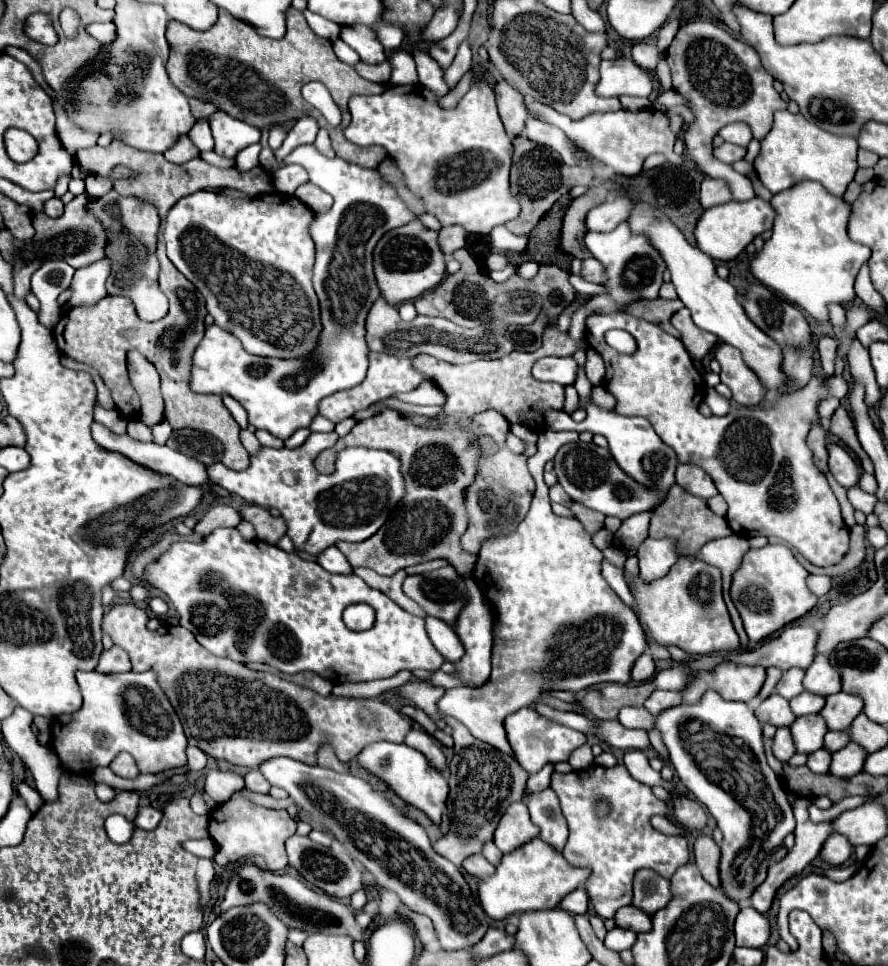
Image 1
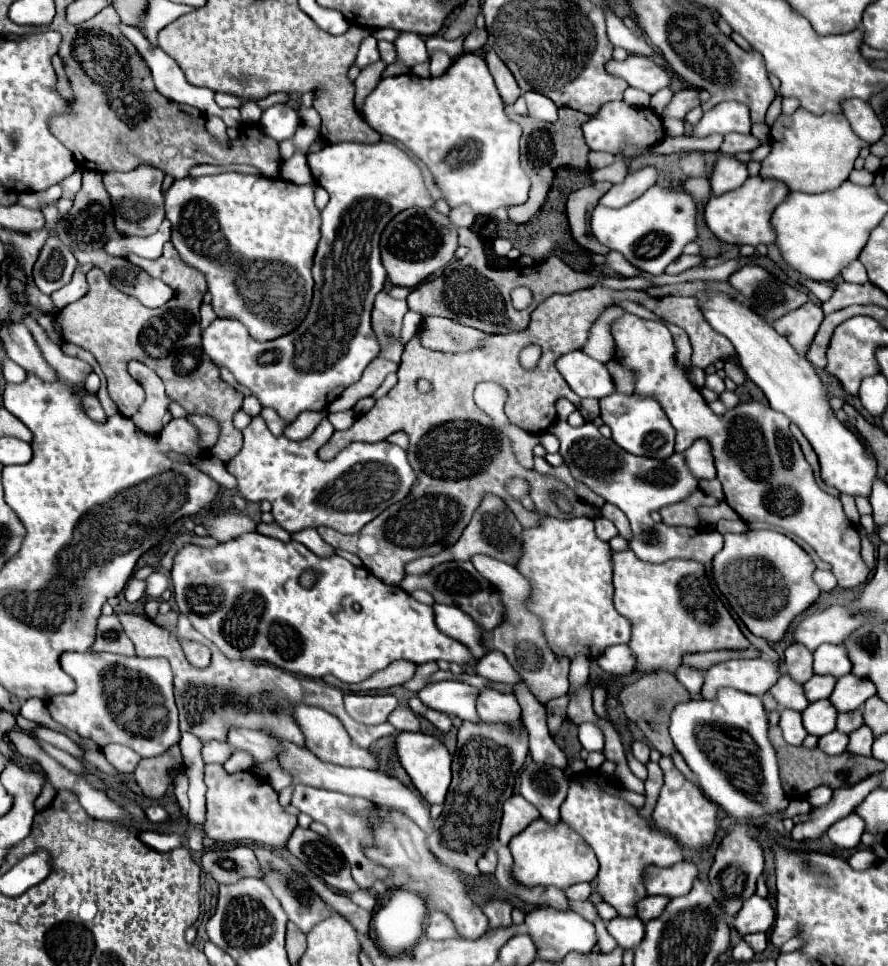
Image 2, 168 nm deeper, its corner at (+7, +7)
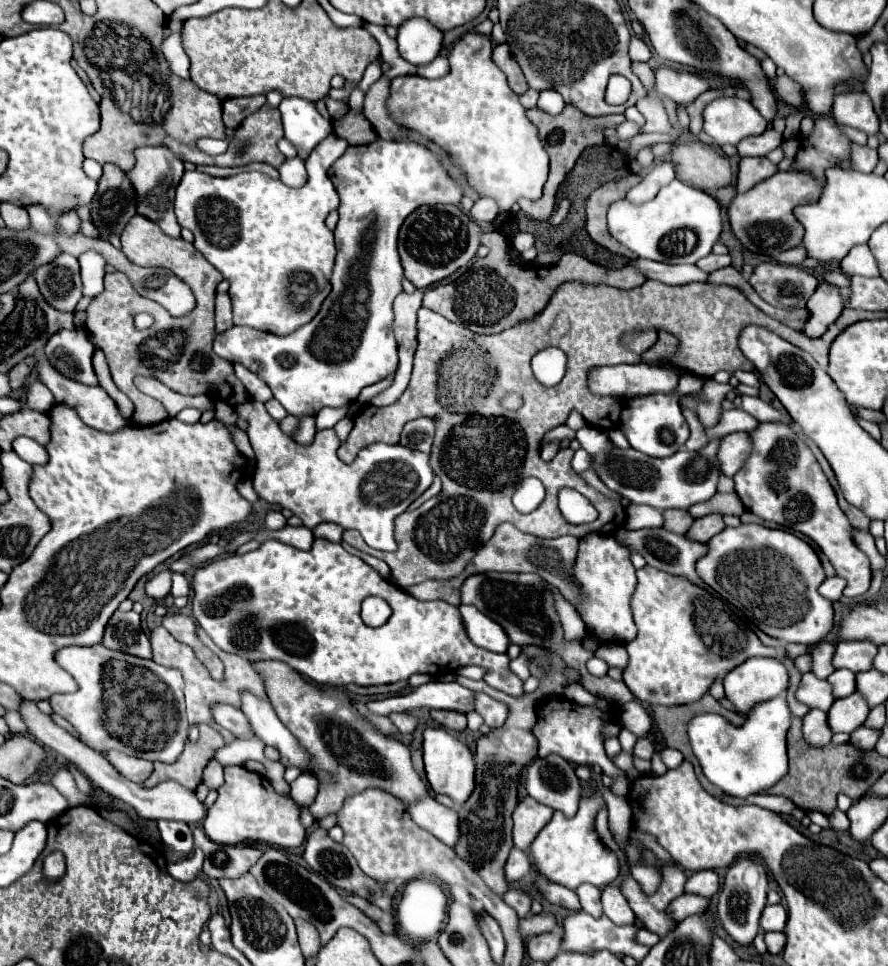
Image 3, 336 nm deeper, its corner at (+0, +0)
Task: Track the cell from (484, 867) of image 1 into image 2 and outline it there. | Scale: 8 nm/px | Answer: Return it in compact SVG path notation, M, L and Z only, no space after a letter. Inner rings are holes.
M491 846L485 856L479 860L479 868L483 874L493 874L495 868L497 868L497 850Z

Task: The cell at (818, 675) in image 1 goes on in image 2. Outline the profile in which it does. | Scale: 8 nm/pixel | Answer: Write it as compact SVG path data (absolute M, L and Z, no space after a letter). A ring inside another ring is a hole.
M821 644L813 652L813 670L815 674L831 674L831 676L845 676L851 672L851 660L843 644Z

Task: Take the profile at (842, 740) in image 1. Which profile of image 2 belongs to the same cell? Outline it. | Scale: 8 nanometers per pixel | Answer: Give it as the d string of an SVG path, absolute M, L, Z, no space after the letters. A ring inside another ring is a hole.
M851 710L851 712L843 712L837 718L837 730L851 734L853 730L863 726L863 712L861 710Z

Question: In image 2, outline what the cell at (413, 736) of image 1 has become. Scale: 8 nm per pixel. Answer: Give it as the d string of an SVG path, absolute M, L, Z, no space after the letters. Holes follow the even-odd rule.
M399 706L389 714L389 722L399 730L399 732L417 732L419 730L419 718L411 708Z

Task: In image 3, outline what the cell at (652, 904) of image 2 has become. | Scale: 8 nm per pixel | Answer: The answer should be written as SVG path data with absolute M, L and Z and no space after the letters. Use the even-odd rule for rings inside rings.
M680 895L668 905L668 915L672 915L672 919L676 919L676 923L680 923L682 919L686 919L694 913L704 913L708 909L708 903L710 903L710 899L704 899L698 895Z

